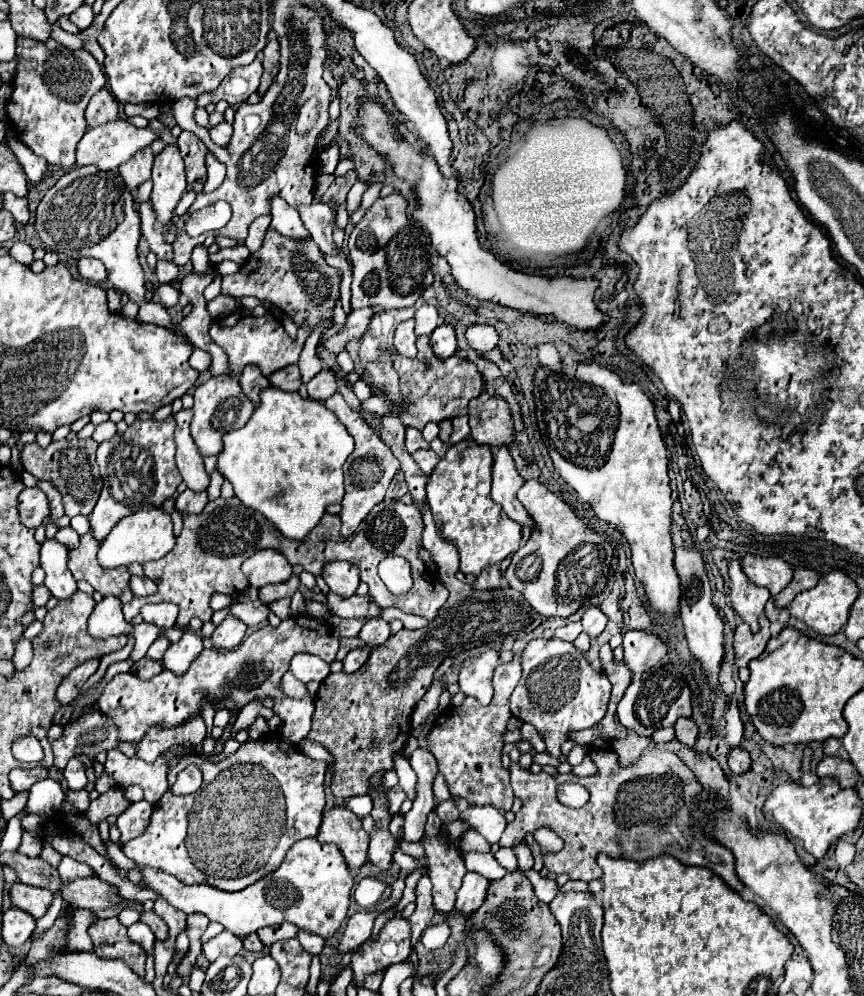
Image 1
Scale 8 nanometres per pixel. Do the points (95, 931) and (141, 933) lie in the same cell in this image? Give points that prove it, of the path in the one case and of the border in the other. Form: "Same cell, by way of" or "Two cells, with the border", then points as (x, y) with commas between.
Two cells, with the border (127, 926), (129, 938), (133, 940), (133, 942), (139, 944), (140, 947), (143, 947), (144, 951), (147, 951), (148, 953)

